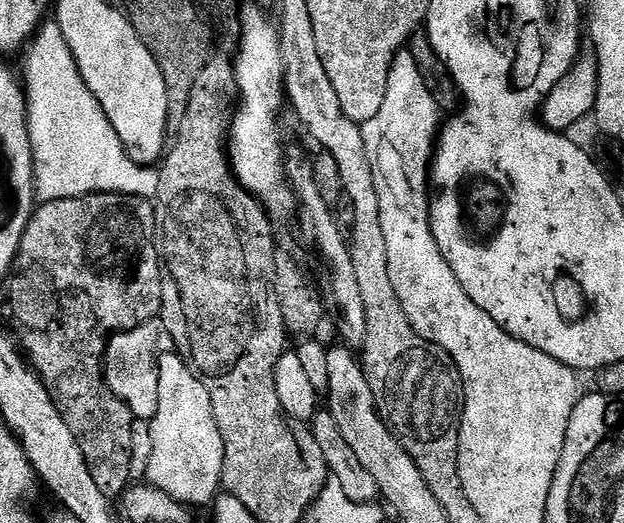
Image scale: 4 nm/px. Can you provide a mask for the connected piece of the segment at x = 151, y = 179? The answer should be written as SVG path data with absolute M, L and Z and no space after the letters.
M46 21L39 26L32 42L29 44L28 52L30 56L26 59L26 79L24 75L24 90L26 93L26 116L28 117L28 129L30 130L30 140L32 141L32 153L34 154L34 194L41 202L56 201L57 199L71 199L81 195L93 195L95 193L121 193L123 195L139 195L142 199L153 200L158 193L158 171L154 167L141 167L132 161L127 153L126 147L116 137L116 129L112 129L112 121L100 109L100 101L92 97L88 85L84 85L84 77L80 77L80 71L64 37L60 33L60 25L56 21Z

